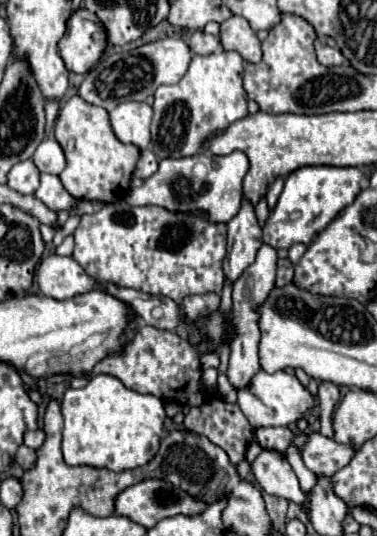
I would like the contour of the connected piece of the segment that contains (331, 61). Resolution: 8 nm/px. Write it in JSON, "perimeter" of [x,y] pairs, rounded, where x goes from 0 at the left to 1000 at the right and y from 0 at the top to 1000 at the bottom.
{"perimeter":[[[838,75],[838,104],[844,104],[844,116],[859,123],[902,123],[918,112],[897,90],[875,90],[849,75]]]}

